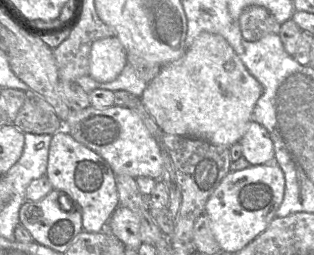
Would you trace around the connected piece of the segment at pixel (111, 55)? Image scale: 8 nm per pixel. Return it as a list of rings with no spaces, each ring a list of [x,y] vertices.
[[[117,37],[100,39],[91,46],[88,75],[100,83],[110,82],[126,63],[126,52]]]

